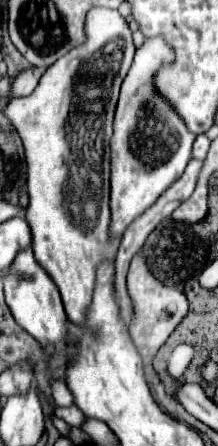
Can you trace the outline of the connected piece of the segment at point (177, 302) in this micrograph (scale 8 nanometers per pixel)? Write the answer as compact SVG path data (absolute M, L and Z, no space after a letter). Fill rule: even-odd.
M138 251L134 255L134 259L132 259L132 263L130 263L128 293L130 293L130 299L134 303L134 321L132 321L130 335L134 339L134 345L138 347L144 363L148 365L150 359L160 349L160 345L168 339L168 335L176 329L176 325L186 317L188 299L176 287L168 287L168 285L156 281L156 277L152 277L152 271L148 269L148 265L144 261L144 253L142 251Z

